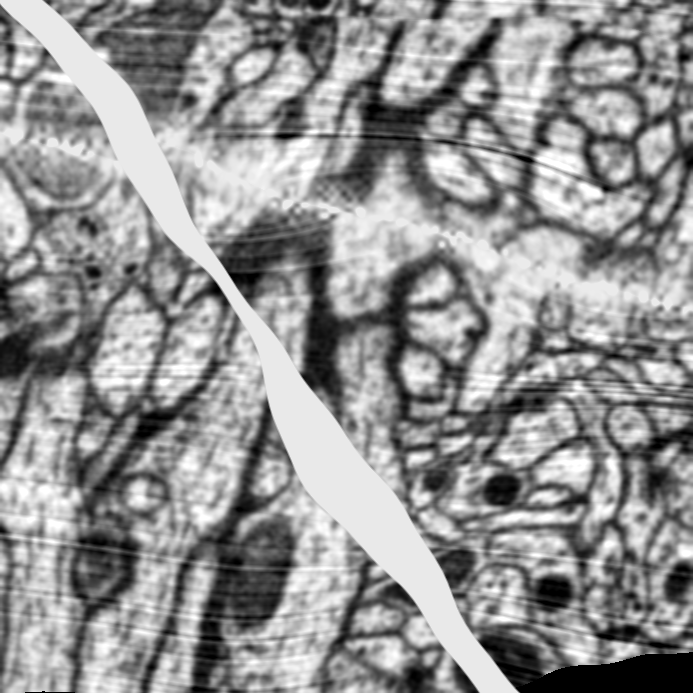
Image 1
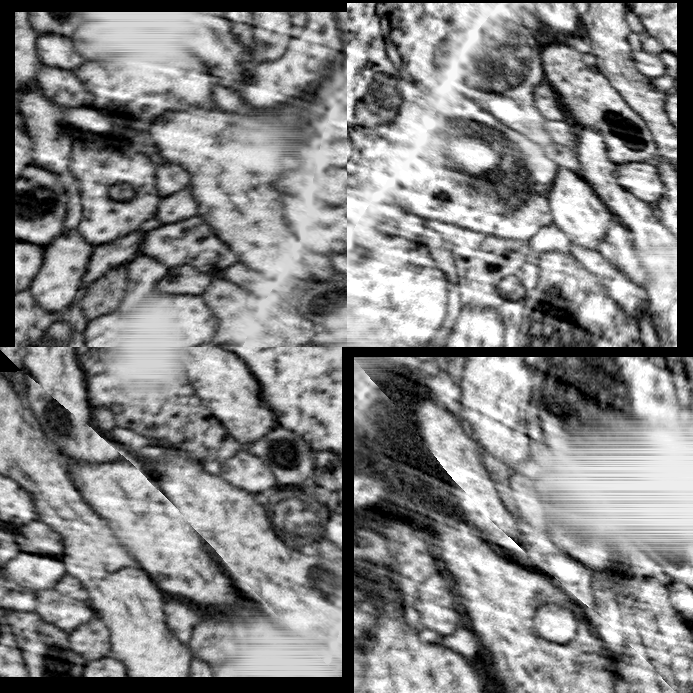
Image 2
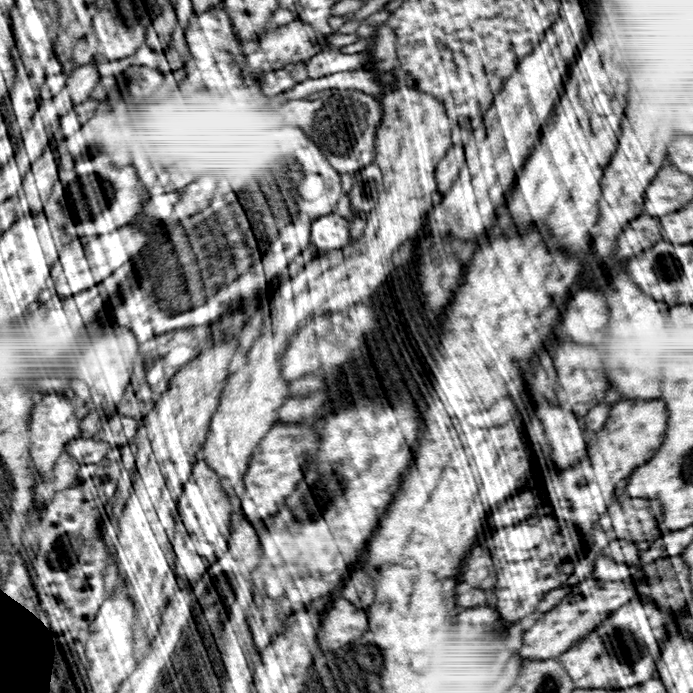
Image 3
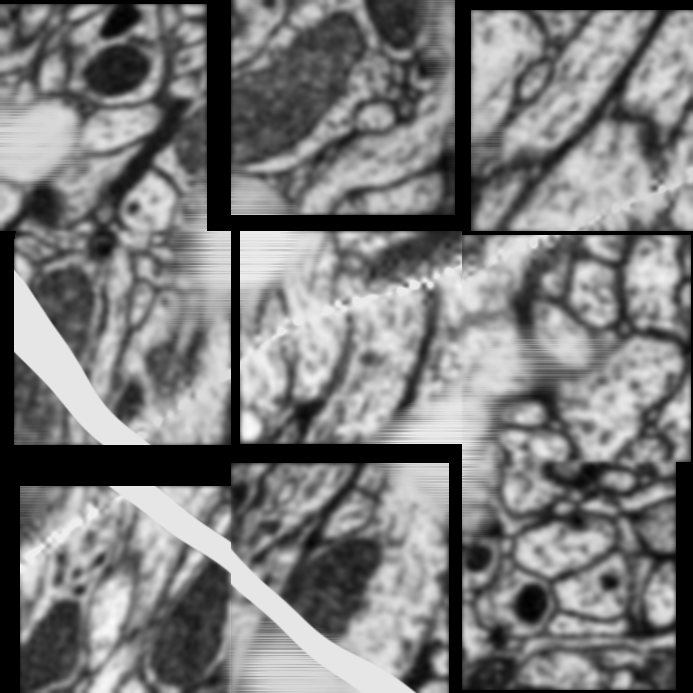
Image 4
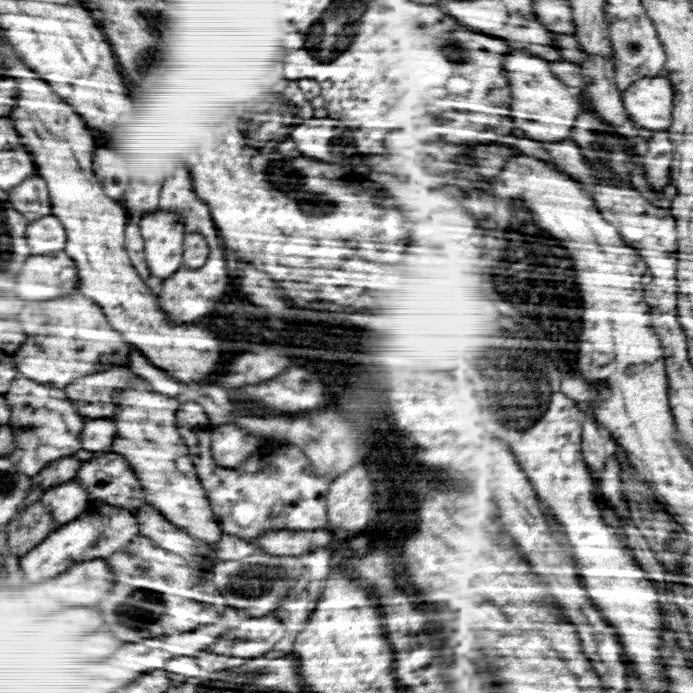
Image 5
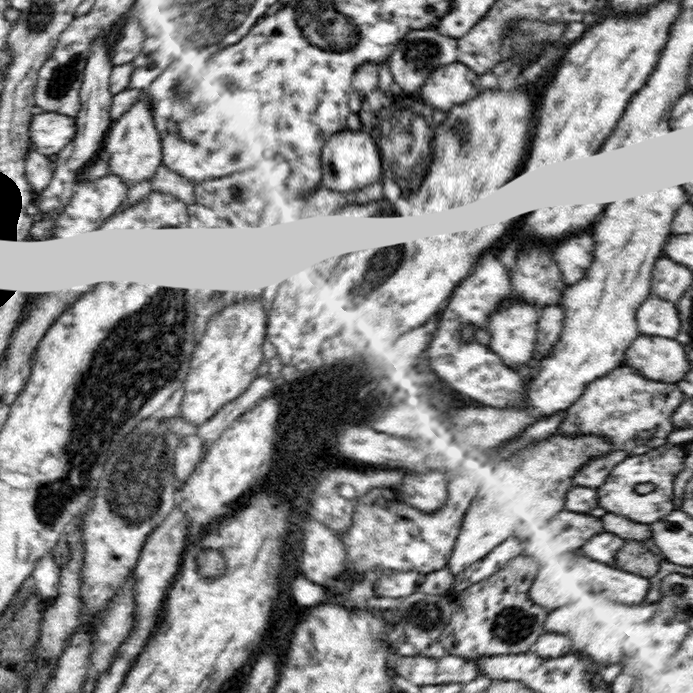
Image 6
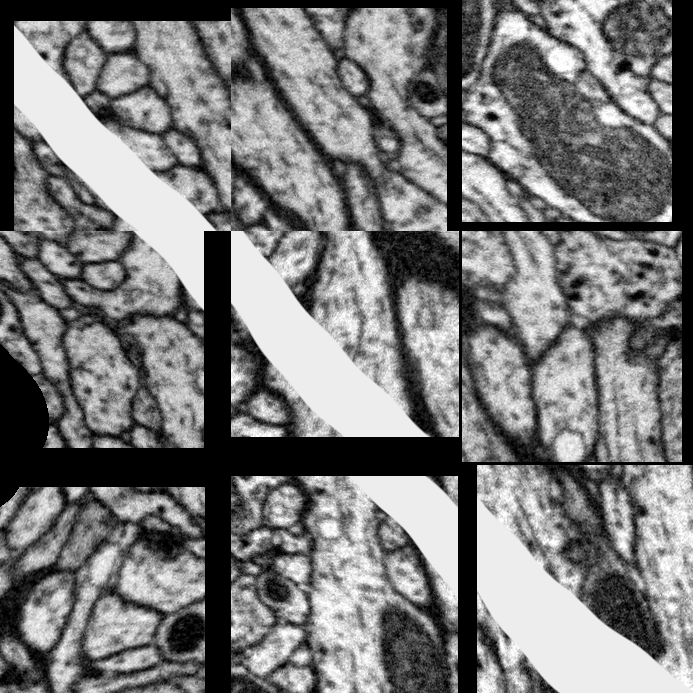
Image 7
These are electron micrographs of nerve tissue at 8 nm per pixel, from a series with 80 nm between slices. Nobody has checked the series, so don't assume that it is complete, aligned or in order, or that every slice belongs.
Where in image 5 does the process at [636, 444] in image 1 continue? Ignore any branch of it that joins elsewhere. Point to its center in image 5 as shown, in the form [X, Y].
[102, 530]

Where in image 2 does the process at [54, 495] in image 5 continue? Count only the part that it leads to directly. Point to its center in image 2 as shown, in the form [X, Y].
[145, 275]

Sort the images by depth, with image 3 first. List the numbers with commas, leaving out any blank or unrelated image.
3, 4, 7, 1, 2, 6, 5

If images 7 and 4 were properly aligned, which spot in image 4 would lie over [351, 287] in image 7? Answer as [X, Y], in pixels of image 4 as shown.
[470, 340]

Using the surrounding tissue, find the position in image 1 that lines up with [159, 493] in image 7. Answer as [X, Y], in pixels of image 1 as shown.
[542, 357]

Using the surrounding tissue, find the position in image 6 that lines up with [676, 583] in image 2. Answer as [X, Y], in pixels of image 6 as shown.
[52, 552]

